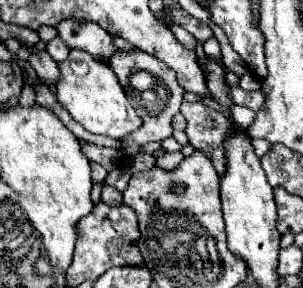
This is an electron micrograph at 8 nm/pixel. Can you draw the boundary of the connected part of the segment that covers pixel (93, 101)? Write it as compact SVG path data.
M72 49L68 59L60 65L62 77L56 83L56 97L62 103L62 107L90 133L96 135L108 135L114 139L124 139L132 131L140 129L142 119L134 111L134 107L128 103L114 71L106 63L96 63L92 55L80 49Z

